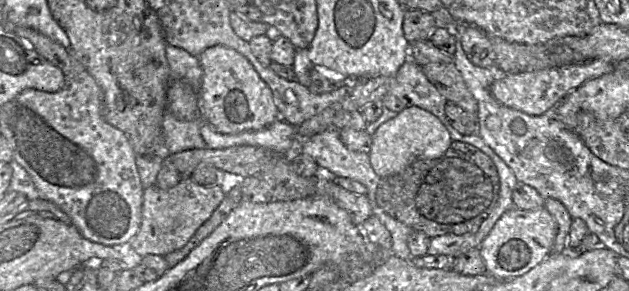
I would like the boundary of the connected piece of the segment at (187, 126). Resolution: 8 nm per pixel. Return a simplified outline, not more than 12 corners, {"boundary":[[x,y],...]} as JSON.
{"boundary":[[165,114],[163,143],[168,154],[207,148],[202,118],[181,121]]}

